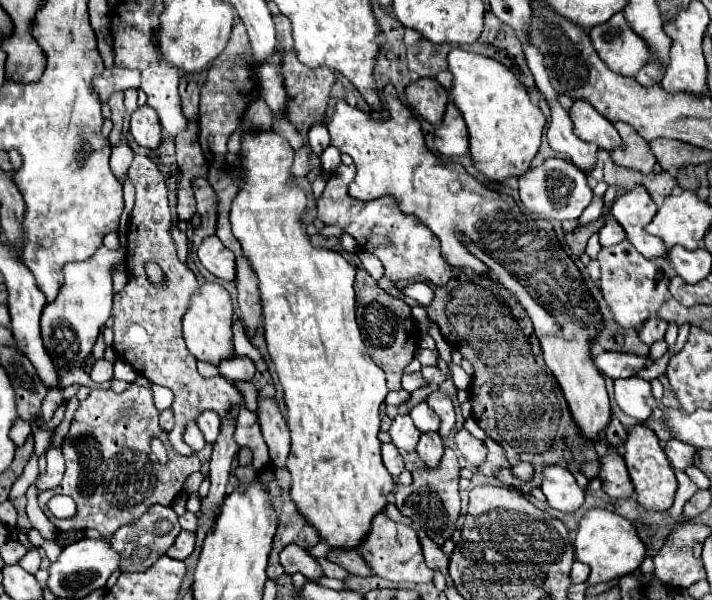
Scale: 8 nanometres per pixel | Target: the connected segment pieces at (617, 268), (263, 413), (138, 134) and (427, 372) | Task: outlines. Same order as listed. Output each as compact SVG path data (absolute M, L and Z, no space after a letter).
M623 240L621 244L613 248L601 248L599 252L599 264L601 264L601 280L599 288L601 294L613 314L613 320L623 330L639 330L645 320L663 306L669 292L669 280L676 276L676 270L668 258L645 258L641 256L629 240Z
M273 398L259 402L259 424L263 430L263 438L269 446L271 464L277 468L285 468L285 460L289 456L289 428L287 422L275 404Z
M139 106L131 114L131 136L143 148L157 148L161 142L159 116L149 106Z
M431 366L431 368L421 368L421 376L427 380L427 384L441 384L445 380L445 376L439 372L439 368Z

